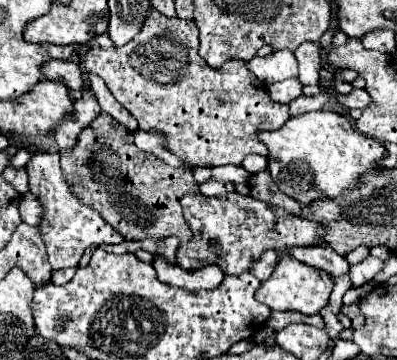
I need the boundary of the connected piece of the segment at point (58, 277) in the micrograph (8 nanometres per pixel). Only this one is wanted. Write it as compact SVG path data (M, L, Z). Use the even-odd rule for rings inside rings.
M71 267L71 269L59 269L59 271L53 271L53 273L51 273L51 283L55 283L55 285L61 285L61 283L67 283L67 281L71 281L71 277L75 275L75 271L77 271L77 267Z

